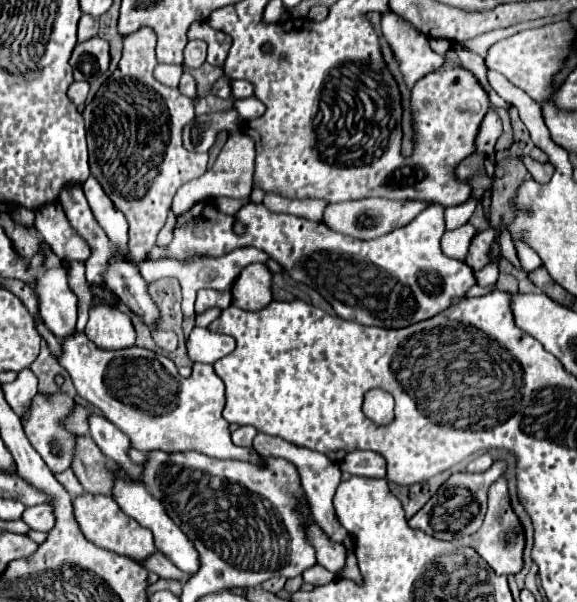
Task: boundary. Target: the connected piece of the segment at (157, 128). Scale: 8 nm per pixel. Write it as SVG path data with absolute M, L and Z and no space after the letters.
M150 27L126 35L118 69L84 109L90 171L128 219L130 253L138 265L152 251L178 187L202 175L208 163L208 153L194 153L182 145L182 131L194 119L194 107L178 89L154 79L152 73L158 65L154 43L156 35Z

